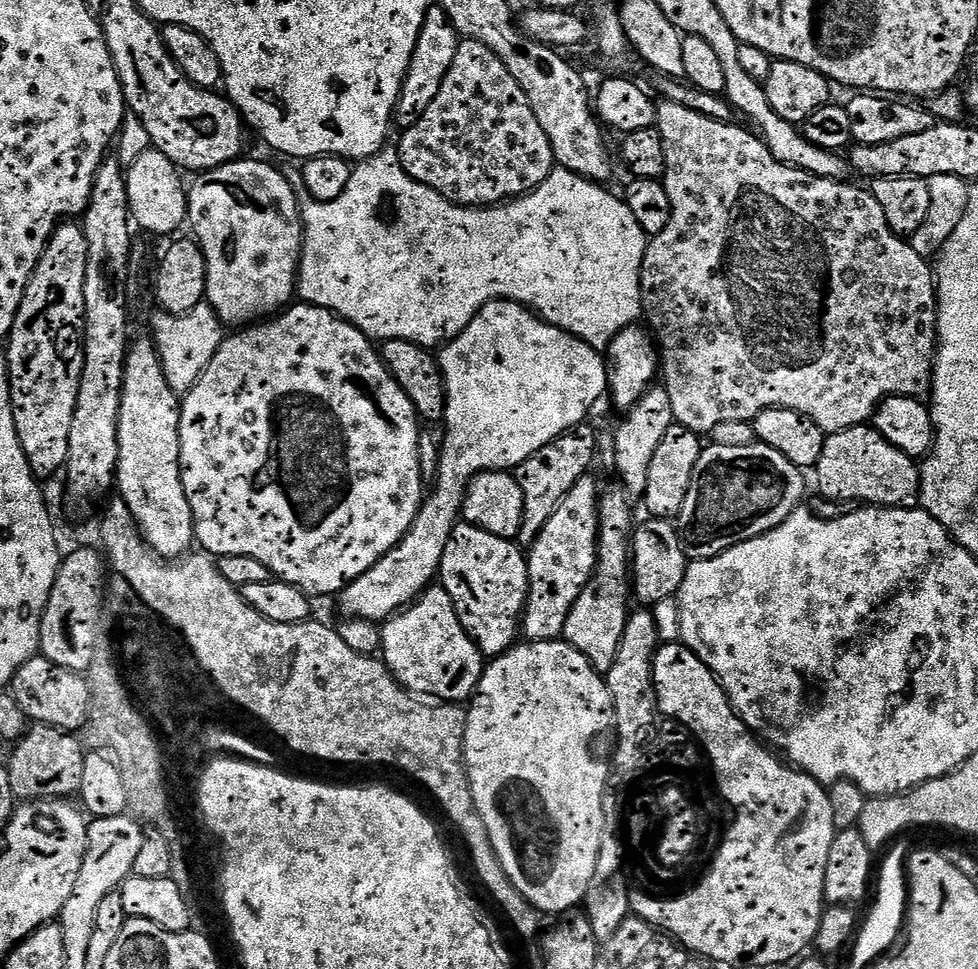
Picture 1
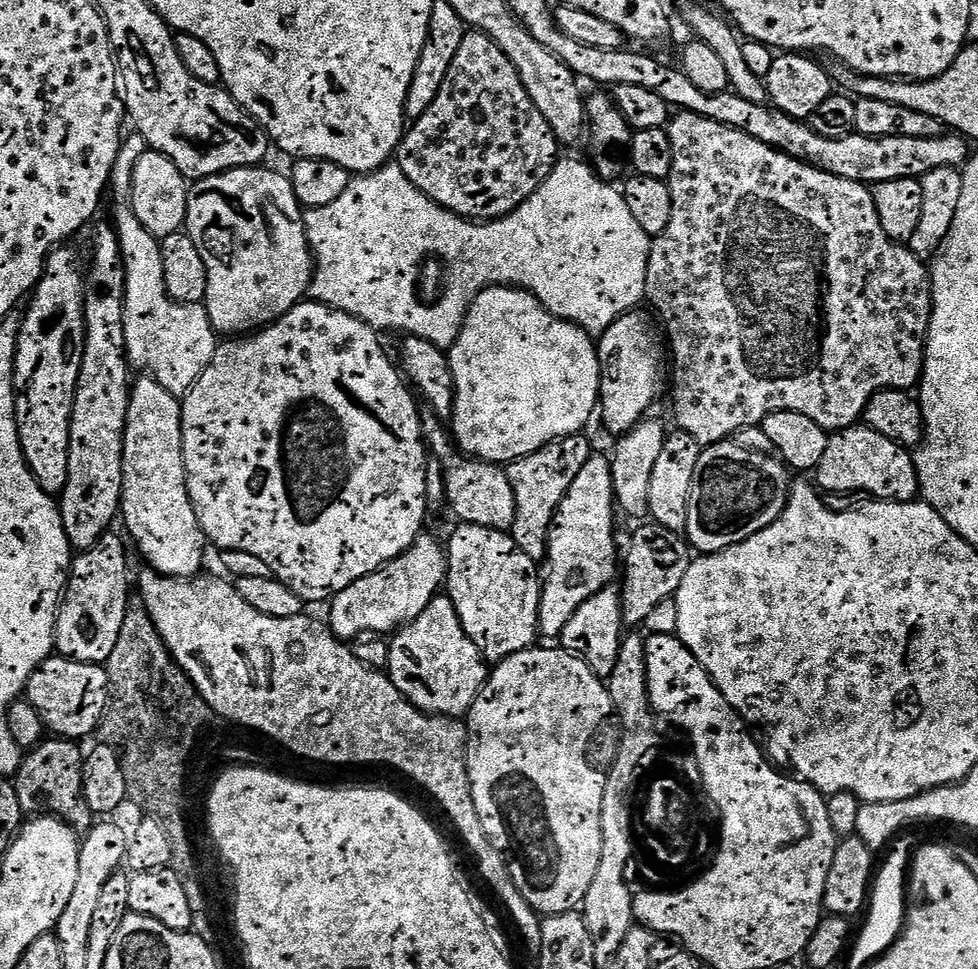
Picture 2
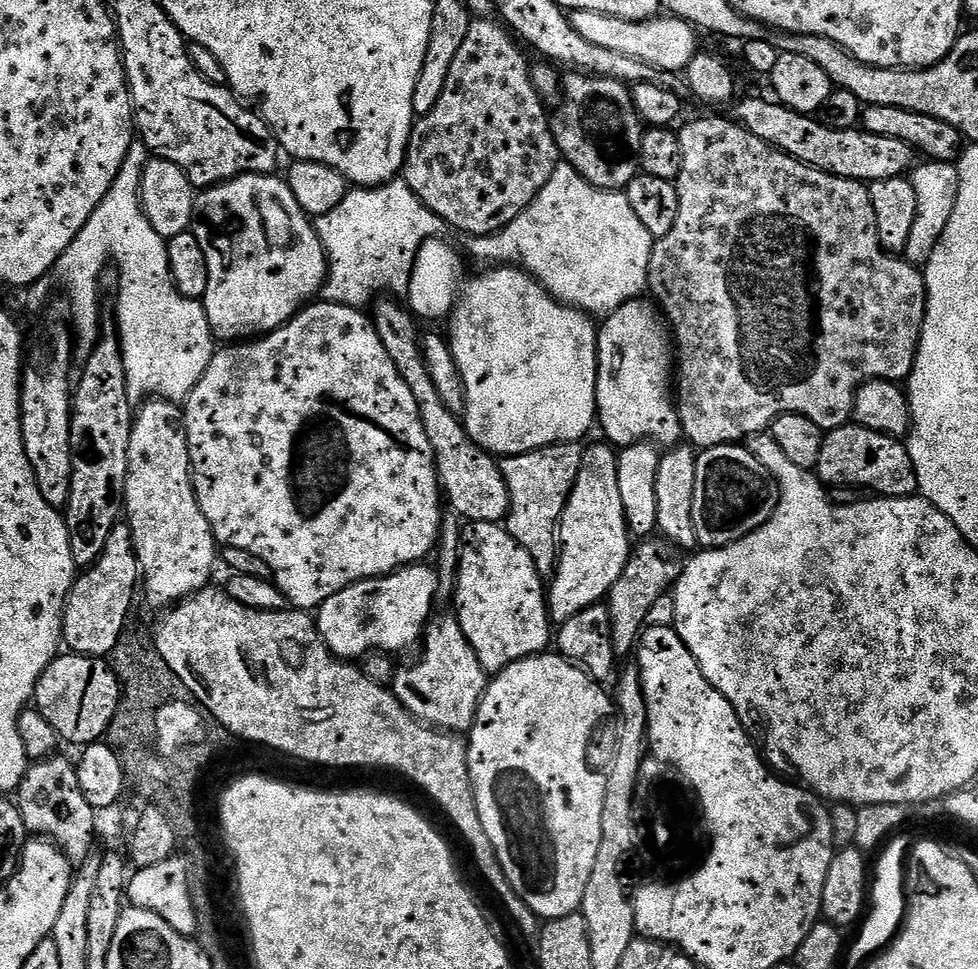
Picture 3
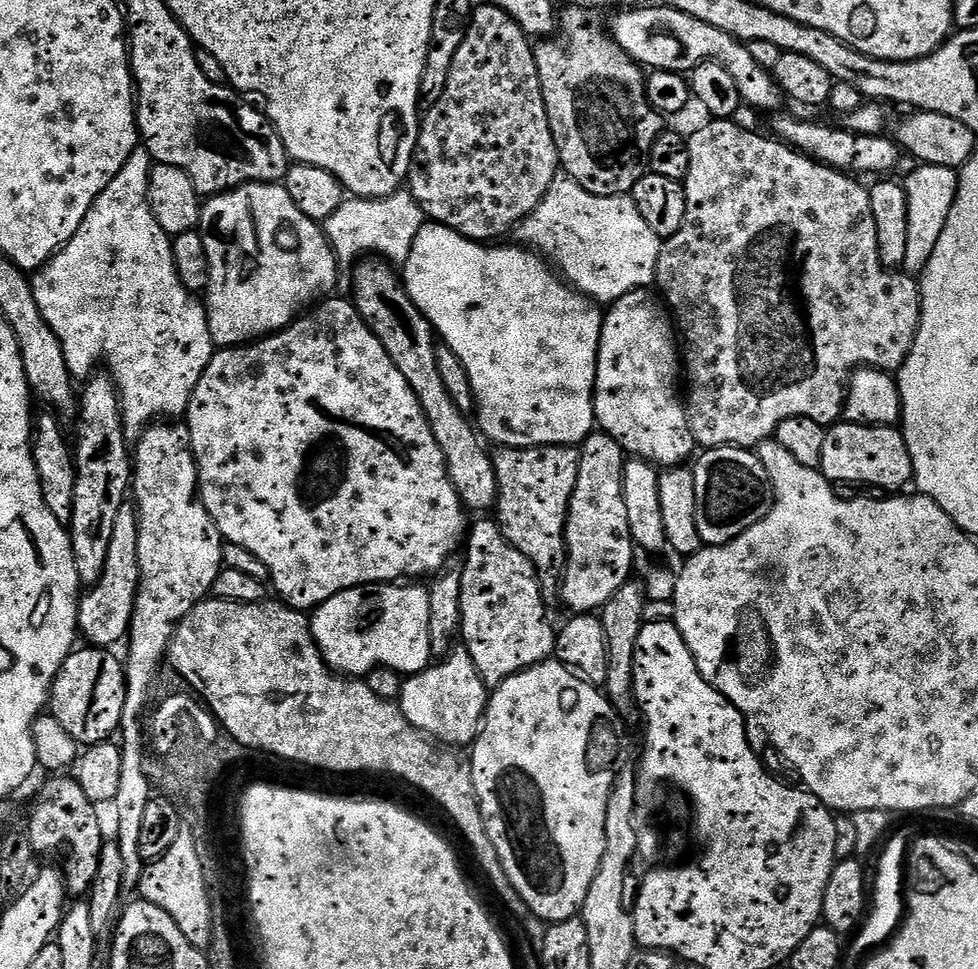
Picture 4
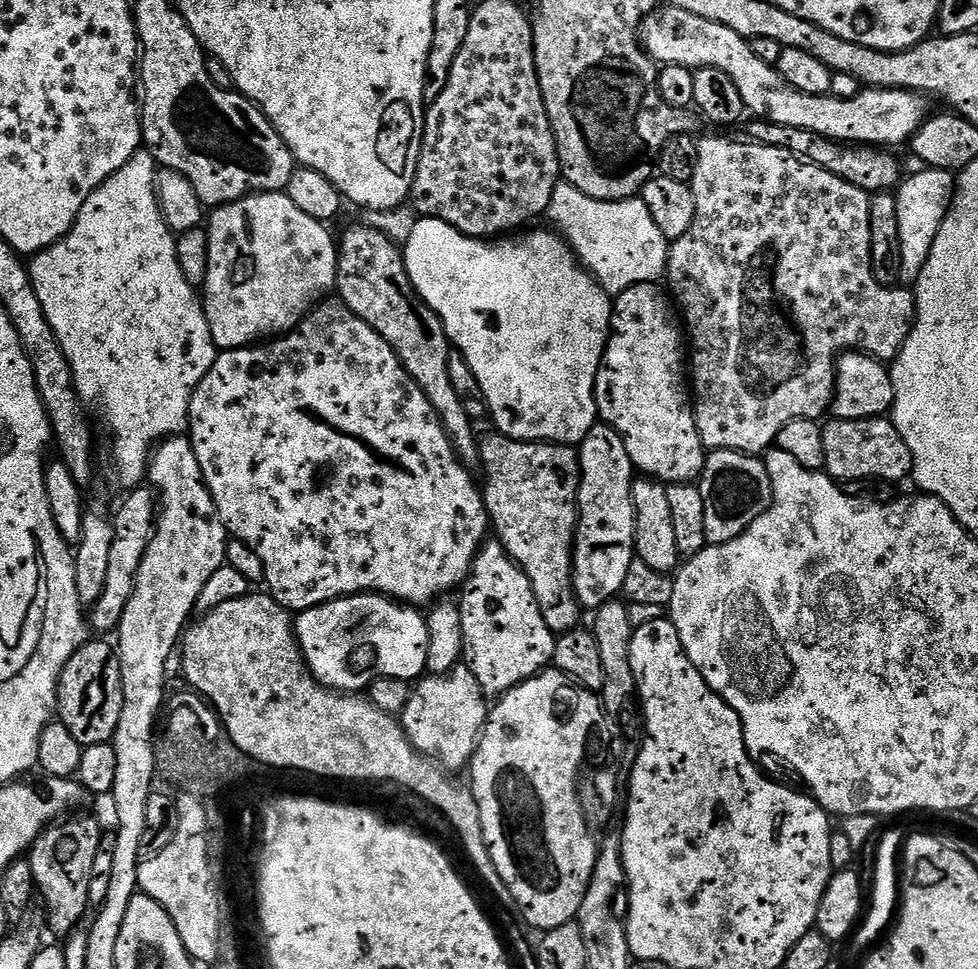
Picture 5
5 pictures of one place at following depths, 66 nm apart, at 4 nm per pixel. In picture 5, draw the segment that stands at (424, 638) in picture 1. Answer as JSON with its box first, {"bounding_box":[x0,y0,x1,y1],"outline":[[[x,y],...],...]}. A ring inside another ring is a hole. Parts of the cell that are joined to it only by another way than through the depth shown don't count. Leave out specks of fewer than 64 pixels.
{"bounding_box":[402,662,490,769],"outline":[[[461,662],[446,674],[428,674],[420,682],[420,685],[412,688],[412,697],[406,702],[402,713],[404,733],[417,752],[441,768],[467,769],[472,763],[476,747],[480,745],[480,734],[484,731],[490,711],[482,686],[478,686],[478,678],[474,678],[468,665]]]}

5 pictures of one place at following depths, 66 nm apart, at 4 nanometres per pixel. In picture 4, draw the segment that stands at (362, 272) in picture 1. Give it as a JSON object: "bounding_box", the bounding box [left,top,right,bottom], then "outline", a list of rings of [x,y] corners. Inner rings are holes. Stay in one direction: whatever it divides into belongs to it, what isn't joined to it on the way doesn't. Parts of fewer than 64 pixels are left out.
{"bounding_box":[322,174,662,306],"outline":[[[558,174],[554,182],[550,182],[546,198],[542,198],[542,202],[538,202],[536,209],[519,225],[519,232],[521,245],[535,250],[545,258],[551,258],[554,264],[556,259],[555,267],[559,275],[597,305],[611,306],[618,298],[634,290],[651,289],[655,285],[662,241],[658,234],[654,234],[654,230],[650,230],[650,226],[646,226],[642,214],[638,214],[638,206],[634,206],[631,195],[595,196],[590,194],[590,190],[582,190],[582,186],[574,182],[574,178]],[[407,190],[395,192],[393,196],[383,196],[377,200],[367,198],[348,198],[345,199],[342,206],[326,221],[323,221],[322,227],[327,235],[332,249],[336,251],[336,259],[341,265],[355,265],[361,258],[371,254],[376,258],[383,258],[393,265],[403,265],[408,255],[412,253],[414,238],[420,236],[420,229],[425,227],[426,217],[421,210],[419,202],[415,200],[412,193]]]}

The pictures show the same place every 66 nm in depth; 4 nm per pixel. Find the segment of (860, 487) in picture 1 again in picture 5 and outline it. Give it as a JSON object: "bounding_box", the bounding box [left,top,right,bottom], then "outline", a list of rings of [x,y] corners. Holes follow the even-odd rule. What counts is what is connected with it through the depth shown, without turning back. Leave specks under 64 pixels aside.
{"bounding_box":[823,418,912,482],"outline":[[[873,418],[871,420],[837,420],[829,419],[829,424],[823,425],[826,458],[824,468],[829,476],[837,482],[844,480],[904,480],[909,479],[912,471],[912,455],[898,434],[896,425],[888,418]]]}

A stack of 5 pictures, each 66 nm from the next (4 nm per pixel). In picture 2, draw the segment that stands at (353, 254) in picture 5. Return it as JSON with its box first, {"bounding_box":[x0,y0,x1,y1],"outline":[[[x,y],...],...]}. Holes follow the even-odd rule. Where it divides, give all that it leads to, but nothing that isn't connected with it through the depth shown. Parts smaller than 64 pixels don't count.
{"bounding_box":[424,419,518,532],"outline":[[[425,419],[424,438],[431,455],[440,459],[444,467],[444,492],[448,495],[447,507],[455,514],[457,521],[474,526],[486,526],[490,530],[508,532],[516,521],[518,502],[516,491],[510,484],[507,471],[501,465],[491,464],[462,454],[447,427],[440,428],[441,421]]]}

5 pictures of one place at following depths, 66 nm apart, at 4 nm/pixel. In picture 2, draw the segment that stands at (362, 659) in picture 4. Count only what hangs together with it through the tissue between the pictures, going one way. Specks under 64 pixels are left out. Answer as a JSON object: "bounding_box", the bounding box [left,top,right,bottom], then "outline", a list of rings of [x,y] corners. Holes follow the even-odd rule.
{"bounding_box":[330,538,446,638],"outline":[[[421,538],[405,550],[403,556],[394,558],[378,572],[351,584],[346,590],[332,597],[330,627],[338,637],[355,638],[367,632],[387,633],[387,628],[399,630],[407,621],[418,618],[429,601],[446,584],[446,548],[436,540]]]}

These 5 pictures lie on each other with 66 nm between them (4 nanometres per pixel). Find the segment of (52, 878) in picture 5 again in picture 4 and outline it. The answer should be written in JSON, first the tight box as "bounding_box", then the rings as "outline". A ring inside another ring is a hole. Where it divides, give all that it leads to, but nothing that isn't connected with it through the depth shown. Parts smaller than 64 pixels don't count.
{"bounding_box":[26,774,106,898],"outline":[[[56,774],[40,788],[36,805],[28,816],[26,835],[35,855],[49,856],[53,865],[62,869],[62,875],[69,897],[80,898],[91,889],[94,874],[98,874],[98,858],[106,839],[100,829],[100,816],[97,805],[86,798],[82,786],[71,775]]]}

